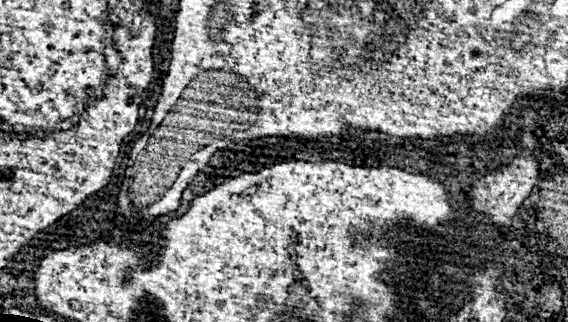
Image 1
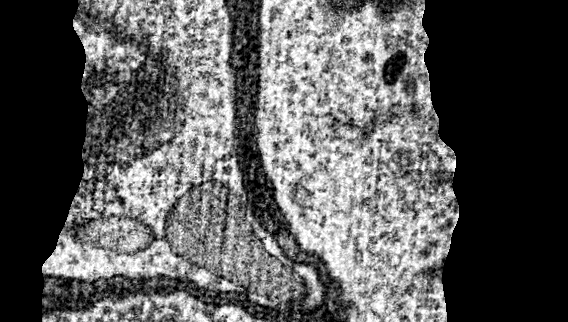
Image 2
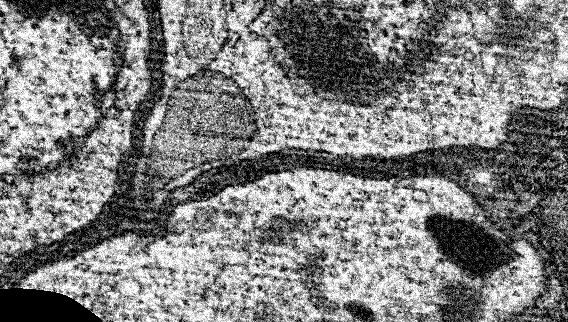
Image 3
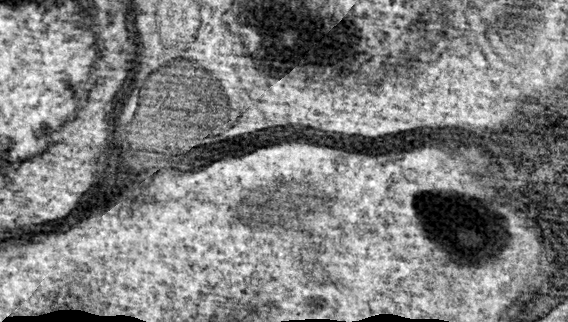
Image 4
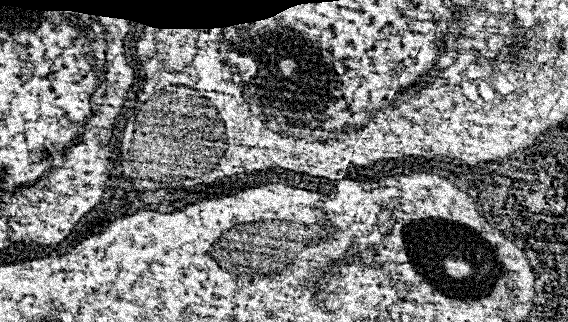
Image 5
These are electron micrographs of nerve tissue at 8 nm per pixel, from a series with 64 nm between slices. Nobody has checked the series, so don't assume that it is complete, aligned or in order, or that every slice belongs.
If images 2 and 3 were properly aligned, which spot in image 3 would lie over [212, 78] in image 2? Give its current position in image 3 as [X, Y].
[355, 129]

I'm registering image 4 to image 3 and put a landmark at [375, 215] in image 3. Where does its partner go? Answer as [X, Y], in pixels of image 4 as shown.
[363, 192]

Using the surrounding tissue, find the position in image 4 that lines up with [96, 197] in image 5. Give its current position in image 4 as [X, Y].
[101, 170]

